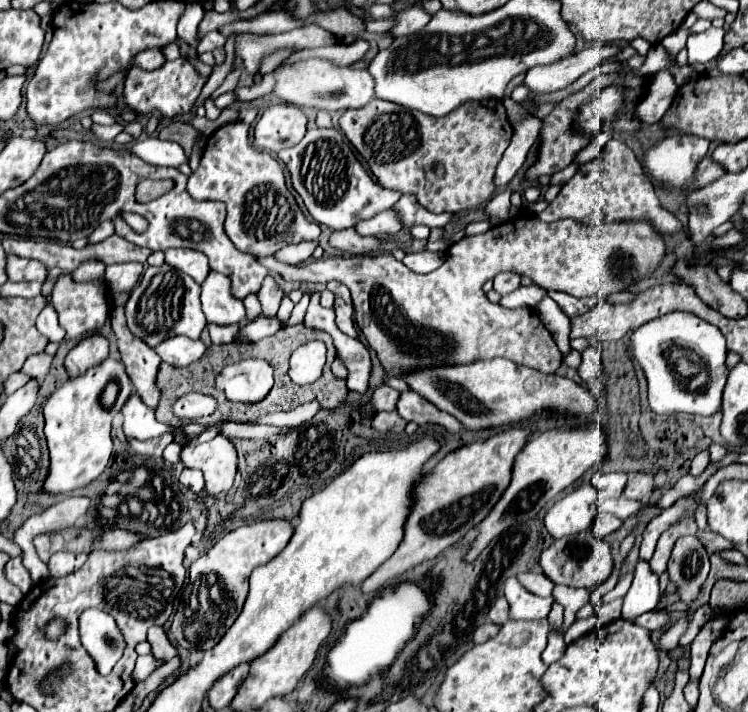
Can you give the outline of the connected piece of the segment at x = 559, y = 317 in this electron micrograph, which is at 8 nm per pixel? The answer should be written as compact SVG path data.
M545 296L535 306L535 312L541 318L541 322L549 328L549 332L553 334L561 354L567 354L571 350L571 346L569 346L569 318L557 308L557 304L553 304L553 300L549 296Z

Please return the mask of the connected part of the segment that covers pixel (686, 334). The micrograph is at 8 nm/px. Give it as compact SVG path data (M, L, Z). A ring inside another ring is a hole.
M671 312L669 316L661 316L661 320L651 320L649 324L643 324L637 328L631 336L631 348L635 360L641 364L647 380L649 380L649 408L655 414L697 414L697 416L713 416L721 412L721 396L727 380L727 366L725 366L725 338L721 336L721 330L713 324L707 324L705 320L697 320L697 316L689 316L687 312ZM671 348L689 348L695 354L701 356L701 360L709 366L709 382L701 392L689 392L683 388L675 374L669 370L669 352Z

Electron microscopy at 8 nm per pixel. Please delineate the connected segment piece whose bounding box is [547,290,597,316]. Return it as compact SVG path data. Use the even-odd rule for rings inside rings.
M547 292L557 304L559 308L567 314L567 316L581 316L585 312L589 312L589 308L593 308L597 304L597 298L575 298L569 296L565 292Z

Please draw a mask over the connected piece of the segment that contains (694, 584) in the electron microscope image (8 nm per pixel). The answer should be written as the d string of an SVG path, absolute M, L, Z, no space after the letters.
M681 536L675 542L667 572L681 592L681 602L693 606L699 588L709 574L709 554L699 536Z

